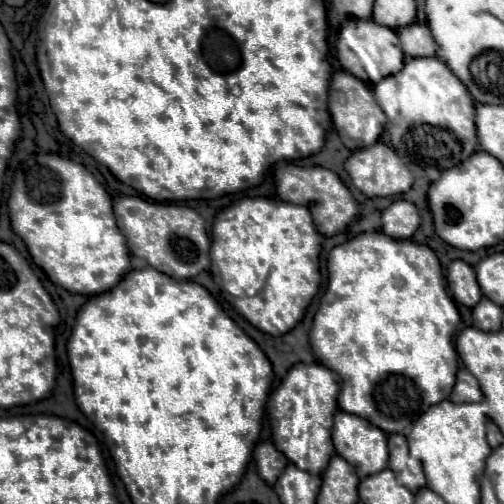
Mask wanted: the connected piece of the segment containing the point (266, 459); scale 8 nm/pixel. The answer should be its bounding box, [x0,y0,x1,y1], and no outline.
[254,442,288,484]

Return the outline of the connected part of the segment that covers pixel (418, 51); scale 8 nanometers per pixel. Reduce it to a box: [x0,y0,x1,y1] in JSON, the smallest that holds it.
[398,22,436,56]

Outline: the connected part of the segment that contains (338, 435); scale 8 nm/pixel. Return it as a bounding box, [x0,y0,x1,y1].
[332,410,388,478]

